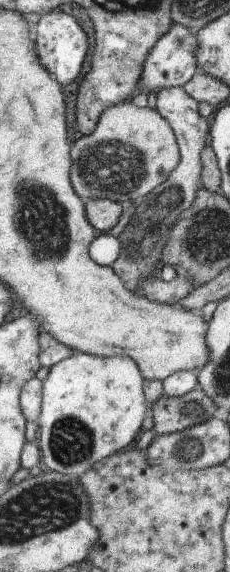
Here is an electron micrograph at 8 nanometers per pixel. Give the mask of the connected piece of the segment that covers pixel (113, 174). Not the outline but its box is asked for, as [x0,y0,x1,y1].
[71,100,179,203]

